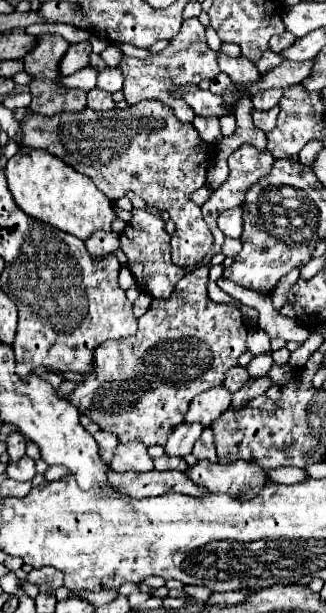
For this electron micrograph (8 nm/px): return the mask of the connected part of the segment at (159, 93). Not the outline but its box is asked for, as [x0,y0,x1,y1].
[118,19,220,123]

